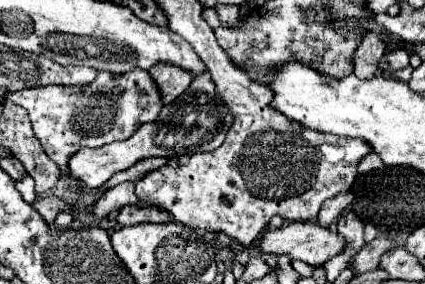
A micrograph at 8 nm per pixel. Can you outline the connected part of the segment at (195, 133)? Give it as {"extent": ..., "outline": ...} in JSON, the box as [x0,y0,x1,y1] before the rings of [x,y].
{"extent":[69,72,233,188],"outline":[[[205,72],[193,78],[191,86],[185,90],[185,94],[181,94],[181,98],[163,106],[157,120],[147,122],[145,126],[139,126],[129,140],[111,142],[101,148],[81,148],[69,162],[71,176],[83,182],[87,188],[99,188],[115,172],[127,170],[143,158],[151,158],[151,156],[173,158],[181,154],[195,154],[197,150],[209,152],[221,146],[231,124],[233,124],[233,116],[229,114],[229,108],[221,102],[221,98],[217,98],[213,80]]]}

